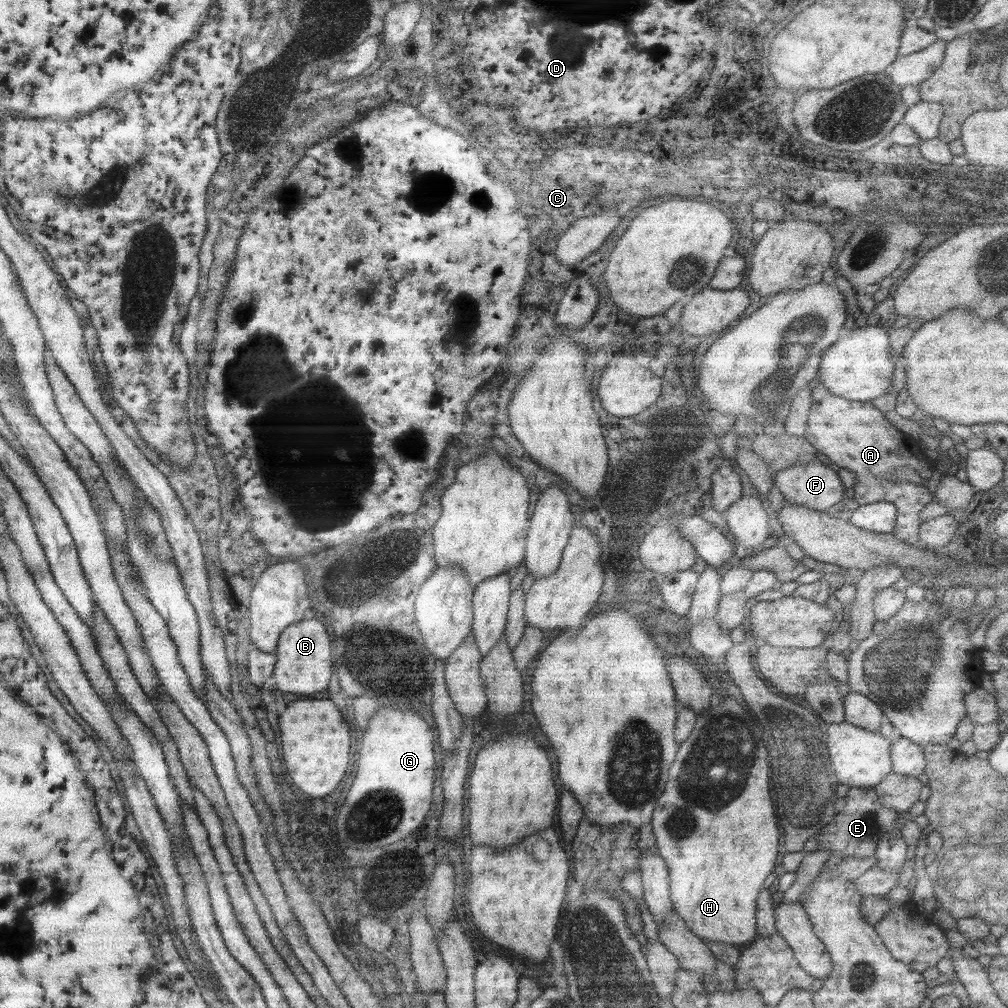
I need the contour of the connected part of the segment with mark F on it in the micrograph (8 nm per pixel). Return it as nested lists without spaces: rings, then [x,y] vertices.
[[[818,460],[805,464],[795,463],[786,469],[777,471],[772,479],[774,486],[783,496],[783,501],[791,503],[792,506],[798,506],[798,508],[827,512],[843,499],[845,488],[841,485],[837,472]]]

